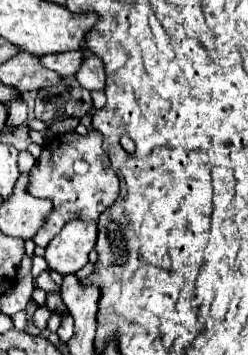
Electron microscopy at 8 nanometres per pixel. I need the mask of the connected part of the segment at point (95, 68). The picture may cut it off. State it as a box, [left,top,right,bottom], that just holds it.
[76,56,106,92]

